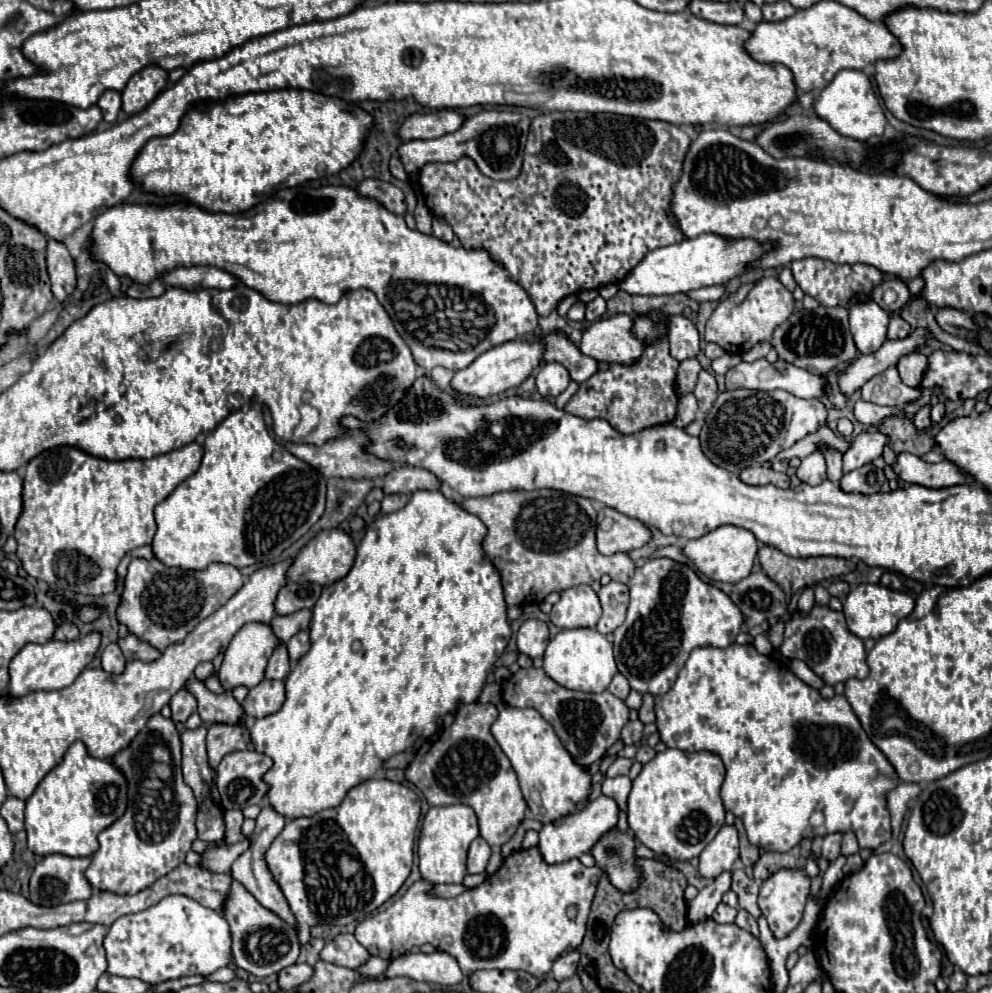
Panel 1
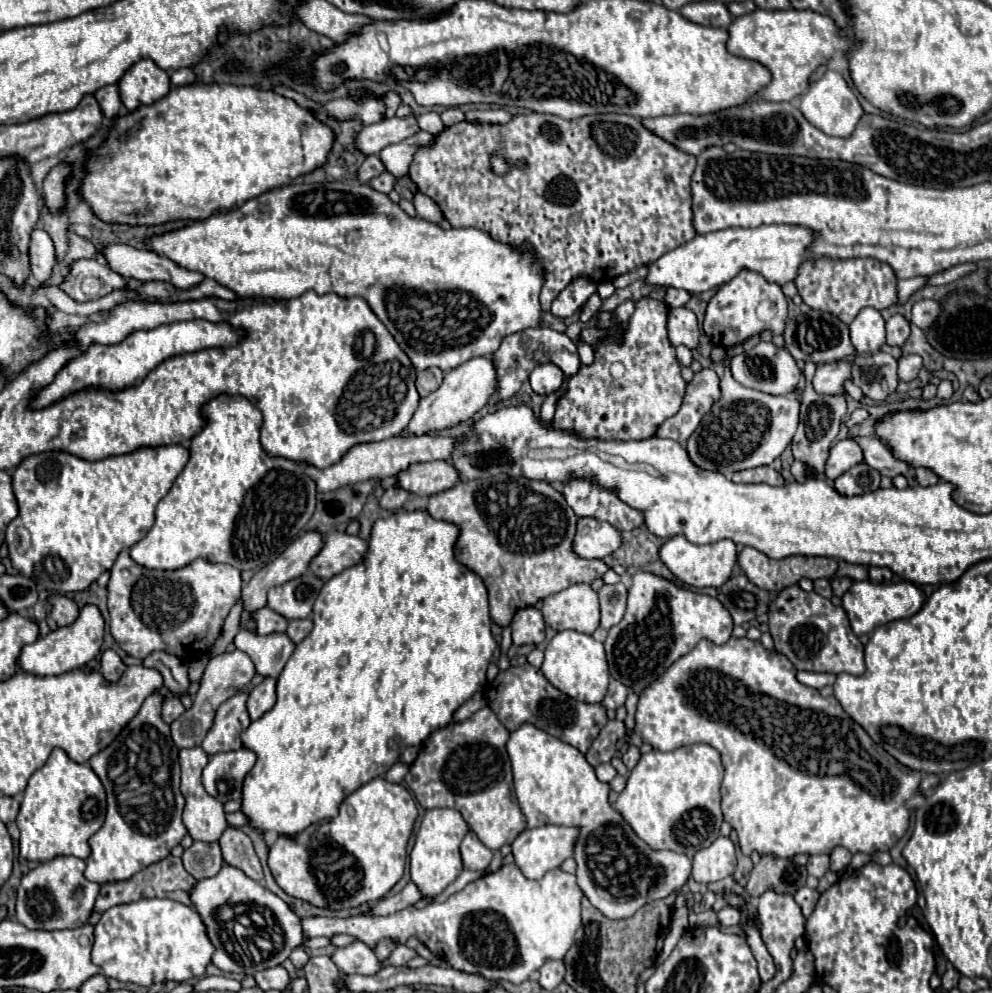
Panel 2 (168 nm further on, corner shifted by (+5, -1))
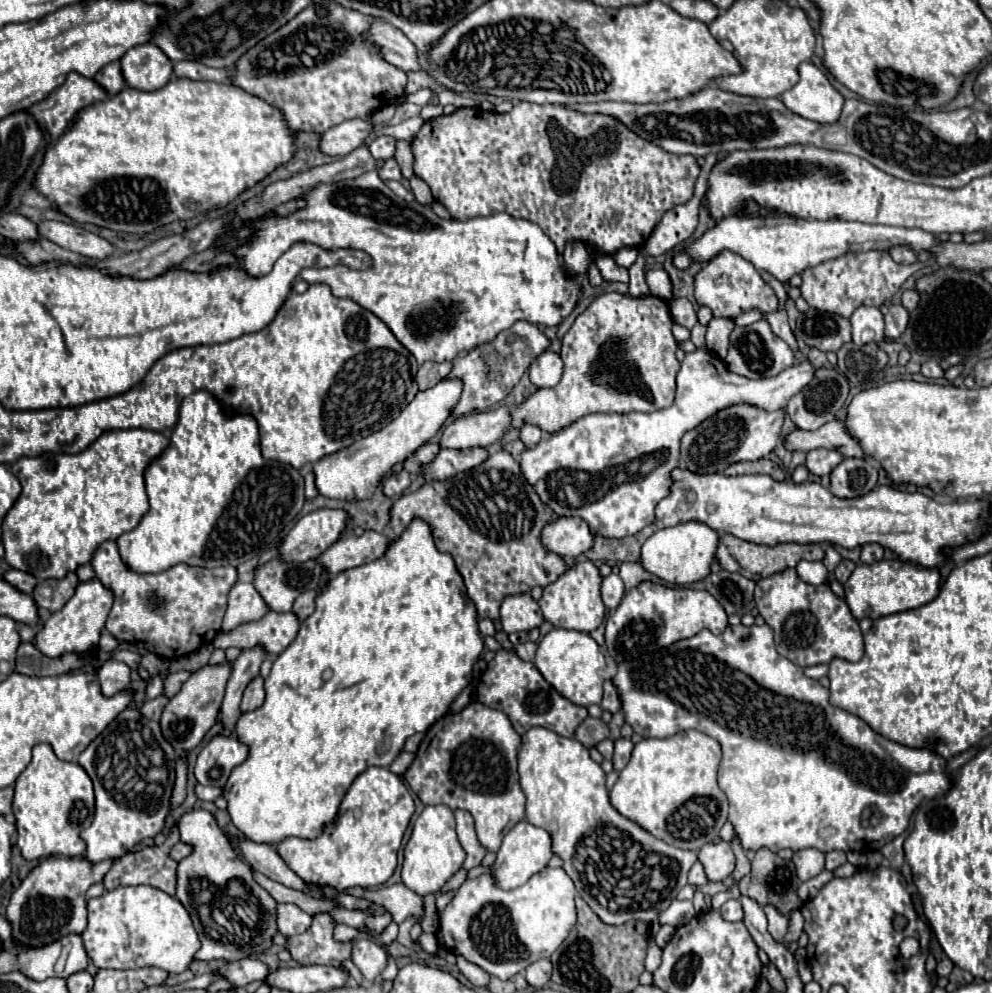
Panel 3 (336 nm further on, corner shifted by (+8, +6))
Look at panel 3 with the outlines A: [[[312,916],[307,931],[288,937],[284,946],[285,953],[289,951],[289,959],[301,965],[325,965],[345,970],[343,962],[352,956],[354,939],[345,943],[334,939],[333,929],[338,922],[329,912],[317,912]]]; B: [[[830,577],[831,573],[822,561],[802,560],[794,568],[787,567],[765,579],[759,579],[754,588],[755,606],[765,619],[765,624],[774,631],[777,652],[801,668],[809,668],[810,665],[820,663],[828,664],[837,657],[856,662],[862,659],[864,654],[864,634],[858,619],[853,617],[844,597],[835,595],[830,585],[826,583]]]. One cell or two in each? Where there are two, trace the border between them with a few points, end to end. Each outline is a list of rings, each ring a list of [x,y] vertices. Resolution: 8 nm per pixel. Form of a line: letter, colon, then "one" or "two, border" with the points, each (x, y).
A: one
B: two, border (795, 568), (798, 575), (806, 582), (815, 585), (825, 583)

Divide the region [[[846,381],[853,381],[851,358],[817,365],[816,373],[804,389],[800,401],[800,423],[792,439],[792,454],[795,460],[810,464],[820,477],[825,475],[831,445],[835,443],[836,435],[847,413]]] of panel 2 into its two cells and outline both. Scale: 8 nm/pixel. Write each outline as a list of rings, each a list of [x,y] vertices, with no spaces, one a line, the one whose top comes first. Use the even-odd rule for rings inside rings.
[[[851,358],[817,365],[816,373],[809,384],[818,394],[845,396],[846,381],[853,381]]]
[[[808,384],[800,404],[800,423],[792,439],[792,454],[795,460],[810,464],[816,470],[817,476],[824,477],[831,445],[835,443],[836,435],[847,413],[845,396],[818,394],[813,386]]]

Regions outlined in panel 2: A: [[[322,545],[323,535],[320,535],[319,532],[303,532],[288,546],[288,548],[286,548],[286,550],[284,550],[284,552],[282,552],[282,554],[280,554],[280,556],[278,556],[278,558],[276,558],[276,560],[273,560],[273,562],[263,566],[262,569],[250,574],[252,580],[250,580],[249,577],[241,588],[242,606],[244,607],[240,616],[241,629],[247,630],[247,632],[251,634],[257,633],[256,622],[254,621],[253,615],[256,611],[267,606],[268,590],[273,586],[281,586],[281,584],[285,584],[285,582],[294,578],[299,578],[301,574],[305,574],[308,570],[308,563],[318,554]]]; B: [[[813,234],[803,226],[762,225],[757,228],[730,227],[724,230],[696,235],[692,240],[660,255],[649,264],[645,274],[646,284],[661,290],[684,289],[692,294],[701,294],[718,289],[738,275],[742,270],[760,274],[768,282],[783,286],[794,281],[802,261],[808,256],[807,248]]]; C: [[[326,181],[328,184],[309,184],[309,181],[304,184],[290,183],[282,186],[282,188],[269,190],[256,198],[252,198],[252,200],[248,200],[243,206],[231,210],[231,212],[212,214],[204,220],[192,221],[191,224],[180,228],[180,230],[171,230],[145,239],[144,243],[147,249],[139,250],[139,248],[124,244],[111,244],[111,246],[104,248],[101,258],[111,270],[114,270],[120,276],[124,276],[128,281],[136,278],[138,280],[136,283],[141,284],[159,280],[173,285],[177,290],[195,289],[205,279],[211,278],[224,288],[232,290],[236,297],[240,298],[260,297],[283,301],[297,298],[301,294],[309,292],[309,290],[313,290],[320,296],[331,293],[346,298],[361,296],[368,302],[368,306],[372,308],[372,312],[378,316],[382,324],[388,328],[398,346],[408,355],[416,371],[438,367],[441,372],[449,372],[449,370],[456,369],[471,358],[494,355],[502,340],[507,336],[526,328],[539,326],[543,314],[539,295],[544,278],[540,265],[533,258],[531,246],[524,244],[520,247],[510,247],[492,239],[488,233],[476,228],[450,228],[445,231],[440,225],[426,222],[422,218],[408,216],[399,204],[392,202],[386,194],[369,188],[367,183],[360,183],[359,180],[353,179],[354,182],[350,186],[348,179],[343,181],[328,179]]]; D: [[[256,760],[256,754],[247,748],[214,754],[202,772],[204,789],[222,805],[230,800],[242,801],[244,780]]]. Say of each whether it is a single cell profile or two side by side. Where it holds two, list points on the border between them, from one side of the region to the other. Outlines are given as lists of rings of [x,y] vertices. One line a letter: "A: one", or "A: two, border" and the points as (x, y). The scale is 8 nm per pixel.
A: one
B: one
C: two, border (147, 249), (169, 257), (181, 267), (199, 271), (205, 278)
D: one

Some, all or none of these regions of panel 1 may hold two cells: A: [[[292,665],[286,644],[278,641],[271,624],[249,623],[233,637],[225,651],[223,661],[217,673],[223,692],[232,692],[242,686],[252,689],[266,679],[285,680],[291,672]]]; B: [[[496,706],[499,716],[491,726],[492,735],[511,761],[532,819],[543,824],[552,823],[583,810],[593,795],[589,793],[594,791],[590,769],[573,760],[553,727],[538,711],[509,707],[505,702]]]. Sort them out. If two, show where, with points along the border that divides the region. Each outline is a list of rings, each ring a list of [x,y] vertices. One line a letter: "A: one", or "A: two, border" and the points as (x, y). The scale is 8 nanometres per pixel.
A: two, border (280, 642), (268, 657), (263, 673), (265, 677)
B: one

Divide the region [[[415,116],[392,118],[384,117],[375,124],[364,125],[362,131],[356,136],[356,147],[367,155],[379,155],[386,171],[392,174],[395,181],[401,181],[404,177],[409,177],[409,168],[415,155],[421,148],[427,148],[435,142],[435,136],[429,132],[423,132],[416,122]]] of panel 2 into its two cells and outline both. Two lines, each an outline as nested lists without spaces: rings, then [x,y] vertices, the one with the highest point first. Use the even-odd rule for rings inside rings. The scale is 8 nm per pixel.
[[[415,116],[392,118],[384,117],[375,124],[364,125],[362,131],[356,136],[356,147],[367,155],[379,155],[379,153],[392,144],[403,142],[406,138],[421,132]]]
[[[419,132],[414,136],[406,138],[403,142],[397,142],[386,146],[379,153],[384,163],[386,171],[392,174],[395,181],[401,181],[404,177],[409,177],[409,168],[415,155],[421,148],[427,148],[435,142],[435,136],[429,132]]]

